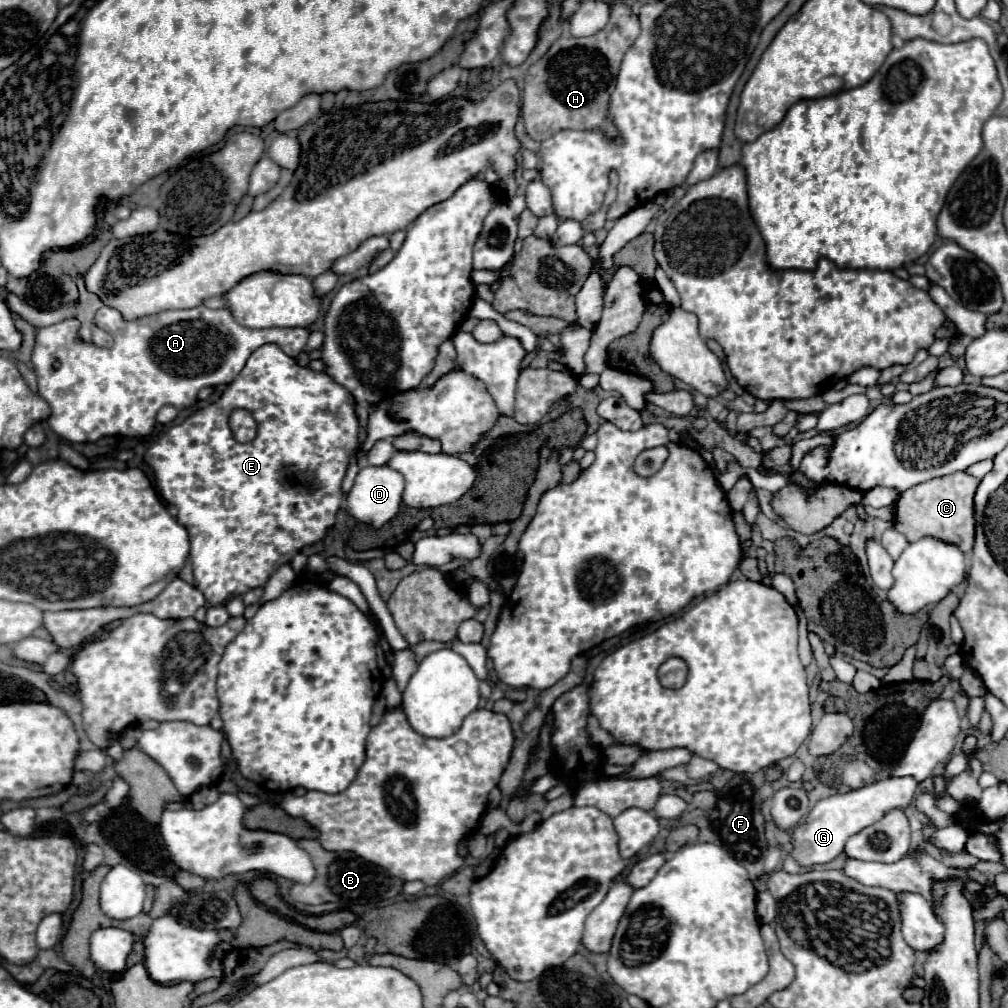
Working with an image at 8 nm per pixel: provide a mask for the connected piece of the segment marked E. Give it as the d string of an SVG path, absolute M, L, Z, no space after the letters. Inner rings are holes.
M267 343L251 353L243 371L217 401L199 407L153 443L145 453L145 463L155 471L159 495L177 509L177 521L189 533L189 561L197 589L209 605L221 605L229 597L265 587L267 579L303 547L325 539L343 503L341 483L349 457L361 459L361 455L359 421L345 387L327 373L301 367L279 345ZM235 409L251 411L257 421L257 437L249 443L235 441L231 433L229 417Z

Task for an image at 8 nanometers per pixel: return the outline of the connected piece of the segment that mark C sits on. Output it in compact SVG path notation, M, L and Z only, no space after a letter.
M951 473L925 483L919 483L899 495L895 503L895 529L909 541L933 537L945 543L955 543L963 553L969 553L975 539L975 521L971 511L971 499L975 495L979 479L967 473Z

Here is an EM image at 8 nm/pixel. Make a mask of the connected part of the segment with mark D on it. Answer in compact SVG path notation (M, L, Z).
M367 465L357 473L355 485L347 495L347 511L361 523L383 527L389 519L393 519L399 513L399 507L403 501L403 489L405 489L405 479L399 471L391 469L389 465L383 465L383 467Z

